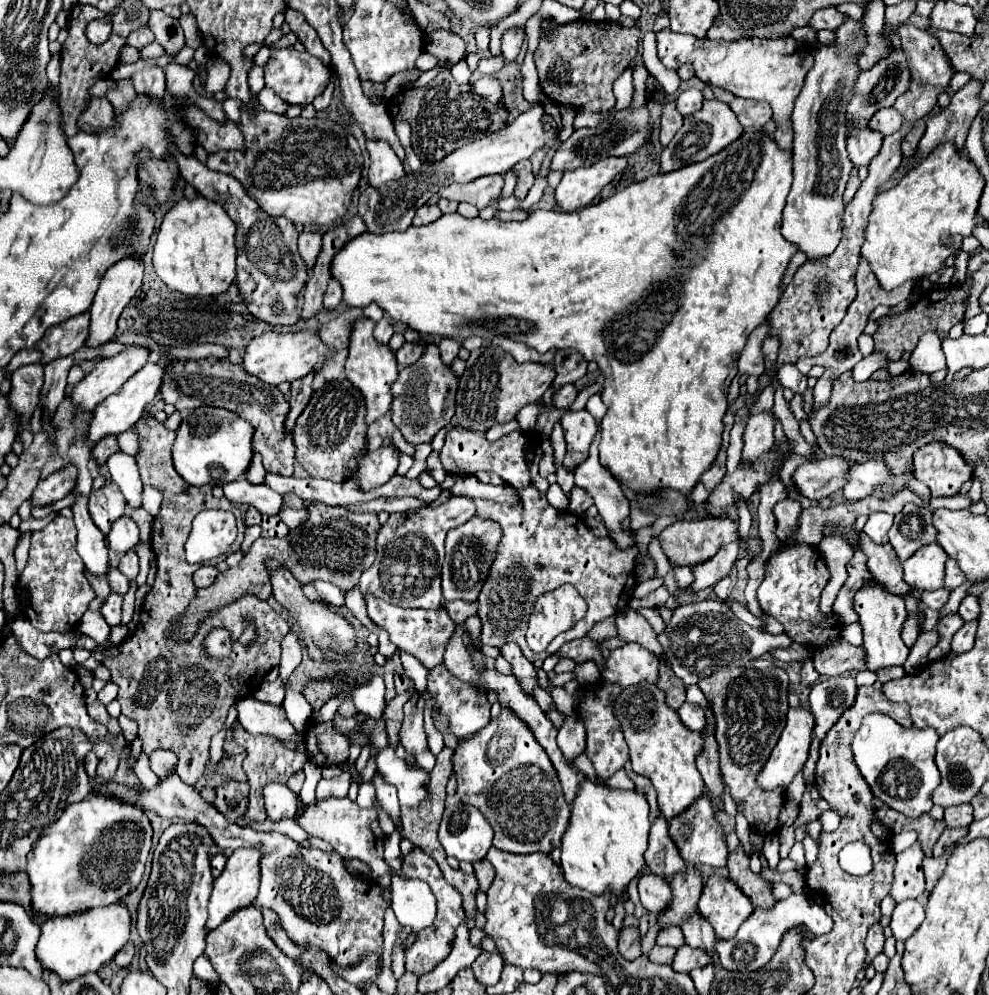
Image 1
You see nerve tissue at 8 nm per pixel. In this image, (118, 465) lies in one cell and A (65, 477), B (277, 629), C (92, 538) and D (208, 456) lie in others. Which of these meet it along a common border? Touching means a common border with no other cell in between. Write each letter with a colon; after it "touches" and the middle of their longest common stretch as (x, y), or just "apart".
A: apart
B: touches (139, 472)
C: apart
D: apart

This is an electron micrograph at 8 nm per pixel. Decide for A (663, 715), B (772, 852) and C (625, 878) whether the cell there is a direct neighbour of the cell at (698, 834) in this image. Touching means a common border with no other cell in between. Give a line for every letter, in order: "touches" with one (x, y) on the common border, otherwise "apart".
A: touches (687, 808)
B: apart
C: apart

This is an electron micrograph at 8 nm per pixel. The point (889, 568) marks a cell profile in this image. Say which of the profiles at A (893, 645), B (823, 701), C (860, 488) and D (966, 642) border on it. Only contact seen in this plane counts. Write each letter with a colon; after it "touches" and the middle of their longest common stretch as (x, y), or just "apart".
A: touches (887, 590)
B: apart
C: apart
D: apart

